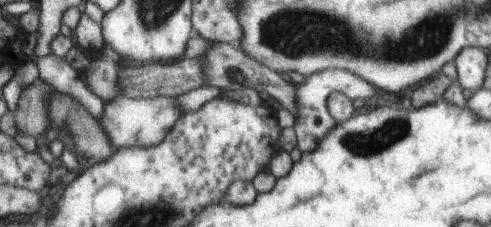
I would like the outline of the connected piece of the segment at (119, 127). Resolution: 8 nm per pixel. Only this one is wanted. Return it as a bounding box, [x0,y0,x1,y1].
[98,94,184,151]

